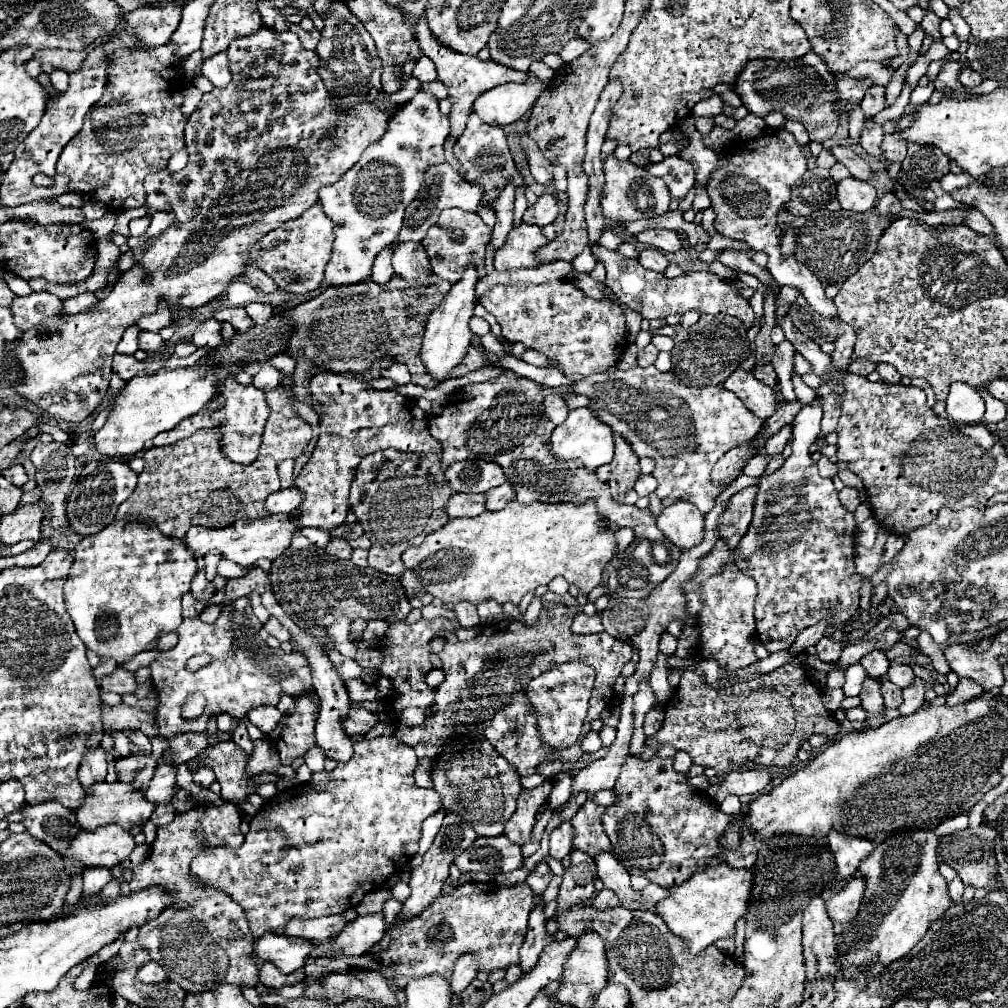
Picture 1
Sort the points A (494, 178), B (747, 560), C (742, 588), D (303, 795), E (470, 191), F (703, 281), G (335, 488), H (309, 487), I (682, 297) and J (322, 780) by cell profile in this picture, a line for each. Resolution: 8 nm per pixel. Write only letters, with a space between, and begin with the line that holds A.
A
B
C
D J
E
F I
G H

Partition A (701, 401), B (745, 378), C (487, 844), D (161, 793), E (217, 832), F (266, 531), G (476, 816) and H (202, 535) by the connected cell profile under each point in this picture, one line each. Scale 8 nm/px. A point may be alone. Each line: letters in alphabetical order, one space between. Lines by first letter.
A
B
C
D
E
F H
G

